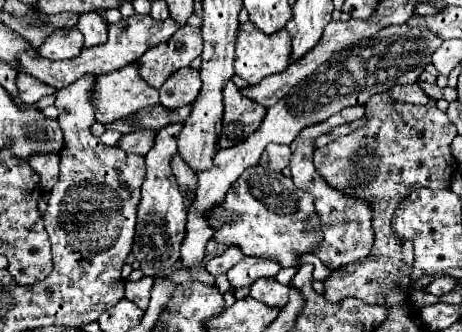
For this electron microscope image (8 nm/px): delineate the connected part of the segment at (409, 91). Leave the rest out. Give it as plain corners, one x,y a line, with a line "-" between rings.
415,83
413,85
395,85
393,89
389,89
389,95
395,101
403,101
403,103
413,103
413,105
425,105
425,103
435,103
433,99
429,99

